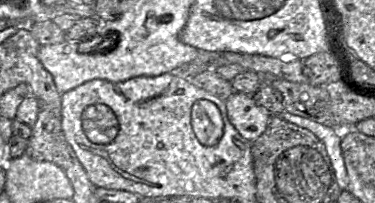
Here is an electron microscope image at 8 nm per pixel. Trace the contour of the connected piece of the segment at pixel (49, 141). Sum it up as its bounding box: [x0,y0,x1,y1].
[26,101,74,171]

